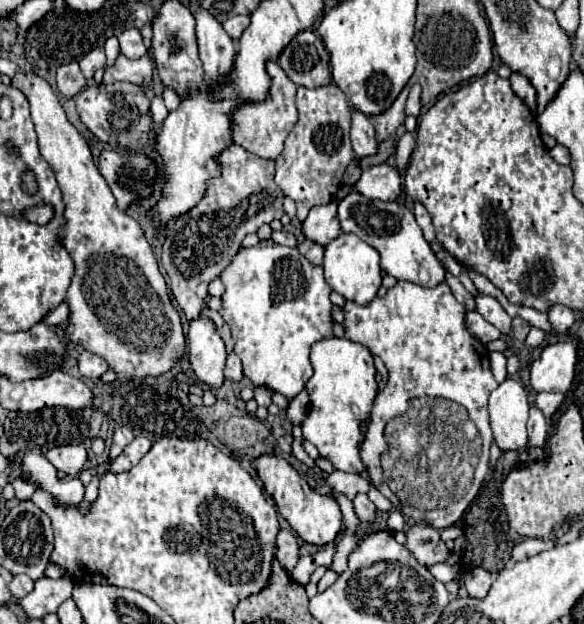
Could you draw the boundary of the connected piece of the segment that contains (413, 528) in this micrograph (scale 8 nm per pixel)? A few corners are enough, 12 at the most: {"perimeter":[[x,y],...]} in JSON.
{"perimeter":[[426,524],[406,526],[406,548],[424,566],[450,554],[440,532]]}

